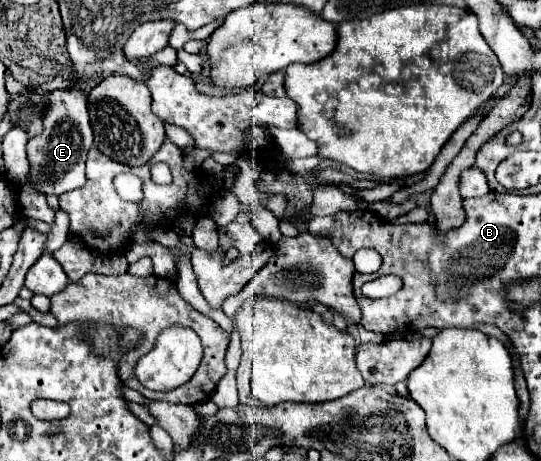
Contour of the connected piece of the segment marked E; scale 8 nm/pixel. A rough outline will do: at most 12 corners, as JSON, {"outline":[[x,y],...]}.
{"outline":[[46,96],[44,130],[26,144],[46,196],[84,184],[88,96]]}

